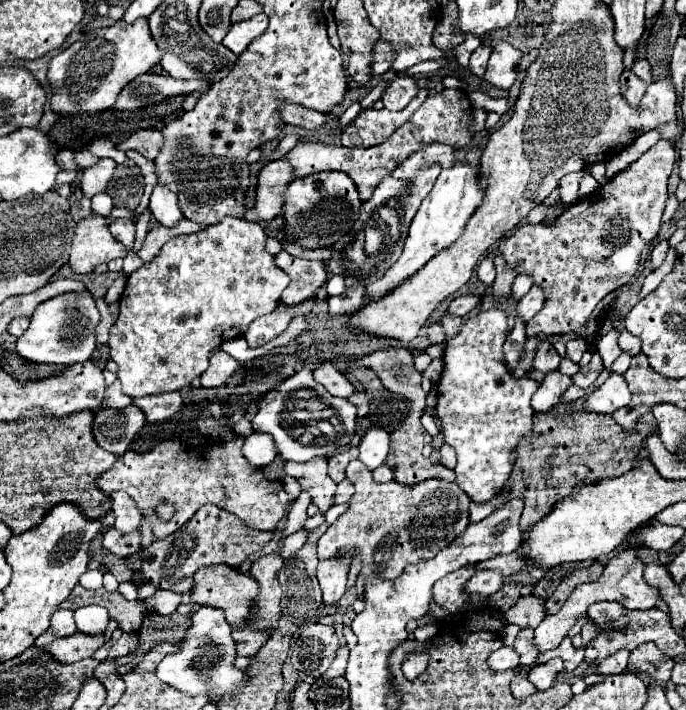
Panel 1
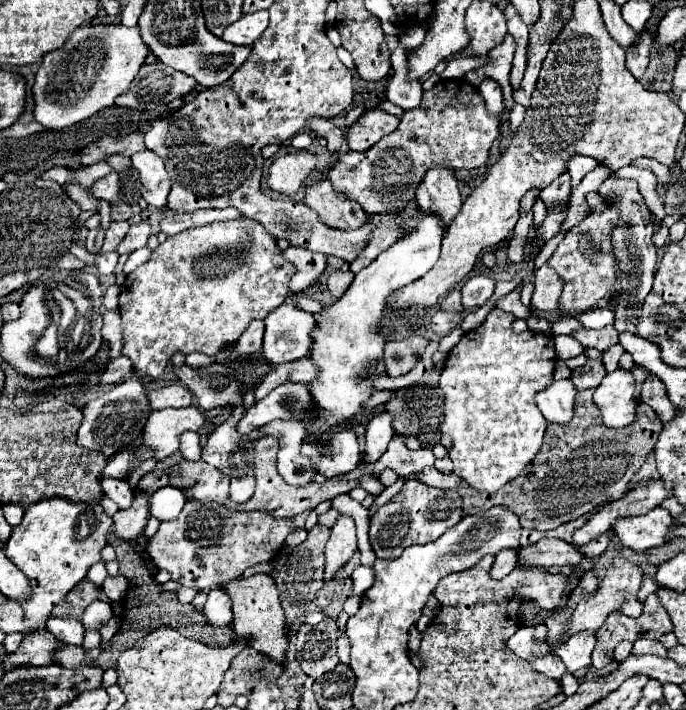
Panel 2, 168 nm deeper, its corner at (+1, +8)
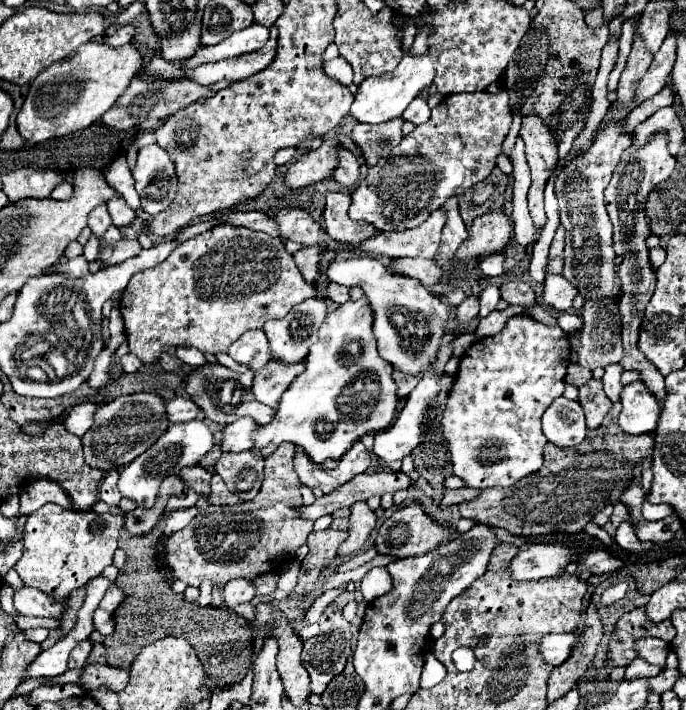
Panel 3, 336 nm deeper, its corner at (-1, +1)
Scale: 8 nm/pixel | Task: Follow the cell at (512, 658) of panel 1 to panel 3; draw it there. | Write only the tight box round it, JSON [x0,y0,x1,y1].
[538,634,578,666]

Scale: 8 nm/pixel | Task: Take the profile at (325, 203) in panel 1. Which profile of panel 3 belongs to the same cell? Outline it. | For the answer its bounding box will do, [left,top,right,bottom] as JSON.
[324,192,378,244]

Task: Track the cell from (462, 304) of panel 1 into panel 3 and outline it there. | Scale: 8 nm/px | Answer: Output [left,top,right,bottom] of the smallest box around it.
[478,286,500,318]

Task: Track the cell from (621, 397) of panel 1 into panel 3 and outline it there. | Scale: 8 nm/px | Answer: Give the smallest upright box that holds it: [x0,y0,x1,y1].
[618,380,660,434]

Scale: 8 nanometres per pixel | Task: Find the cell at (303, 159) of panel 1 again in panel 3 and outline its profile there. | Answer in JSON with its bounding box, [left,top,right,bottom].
[350,88,512,232]

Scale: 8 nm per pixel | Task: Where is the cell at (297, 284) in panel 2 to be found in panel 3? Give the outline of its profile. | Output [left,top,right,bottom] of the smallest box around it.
[294,246,320,284]

